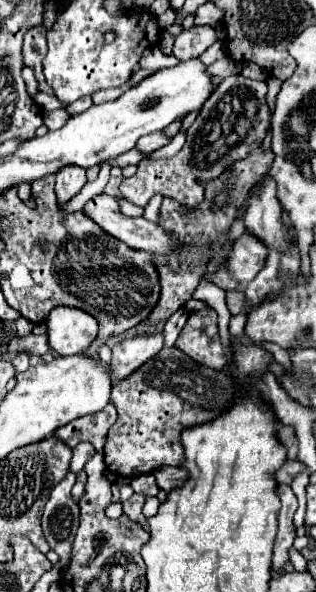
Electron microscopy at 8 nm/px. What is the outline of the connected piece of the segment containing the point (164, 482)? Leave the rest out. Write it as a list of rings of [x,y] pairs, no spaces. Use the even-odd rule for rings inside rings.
[[[165,466],[161,470],[155,470],[155,478],[159,488],[163,488],[165,492],[169,492],[175,486],[181,486],[187,480],[187,472],[183,468],[173,468],[173,466]]]

